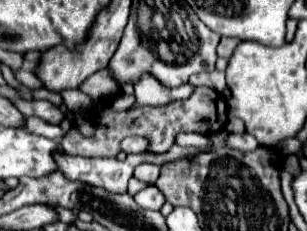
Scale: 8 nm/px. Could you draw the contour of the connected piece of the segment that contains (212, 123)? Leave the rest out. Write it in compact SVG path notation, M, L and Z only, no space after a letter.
M106 69L94 73L90 79L86 79L80 85L80 89L96 99L94 113L88 115L96 125L96 133L90 139L86 139L76 129L70 129L64 137L64 151L74 153L74 155L114 157L116 153L120 153L120 141L128 135L142 135L142 137L150 139L150 151L152 153L164 153L172 147L174 135L178 131L194 131L194 133L210 135L210 133L222 131L224 125L226 125L226 109L228 109L226 99L224 99L222 93L218 93L214 89L208 89L208 87L196 87L196 91L190 95L190 99L184 99L184 101L170 101L162 107L138 107L138 109L122 111L122 113L110 113L108 111L110 95L114 91L118 91L120 87L110 77L110 73Z

